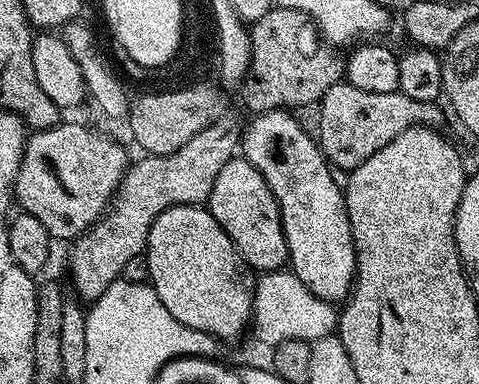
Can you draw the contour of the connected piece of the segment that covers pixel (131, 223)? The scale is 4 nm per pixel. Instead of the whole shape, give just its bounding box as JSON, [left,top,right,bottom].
[69,117,242,305]

